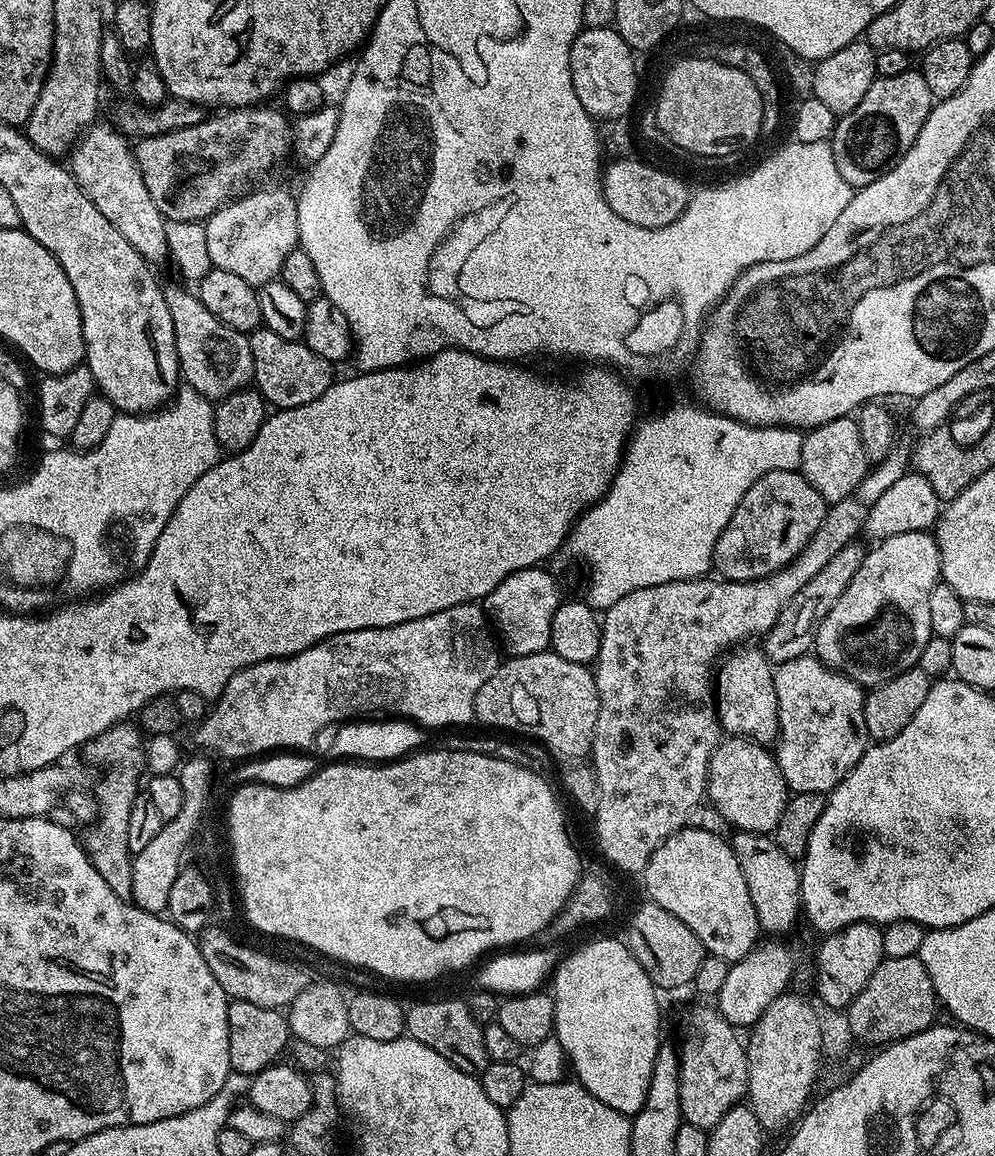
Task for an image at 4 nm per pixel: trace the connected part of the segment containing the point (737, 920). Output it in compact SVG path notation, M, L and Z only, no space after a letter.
M683 827L661 842L649 858L642 879L644 888L648 891L647 899L662 906L662 910L670 910L674 918L686 922L686 926L690 926L690 930L698 934L705 953L735 962L752 952L761 939L762 929L754 914L754 902L750 902L750 890L746 890L746 878L742 878L742 866L738 866L738 858L734 858L731 843L725 837L723 840L710 831L707 827Z

